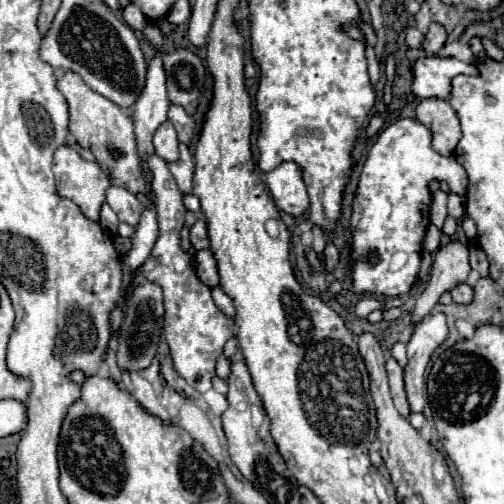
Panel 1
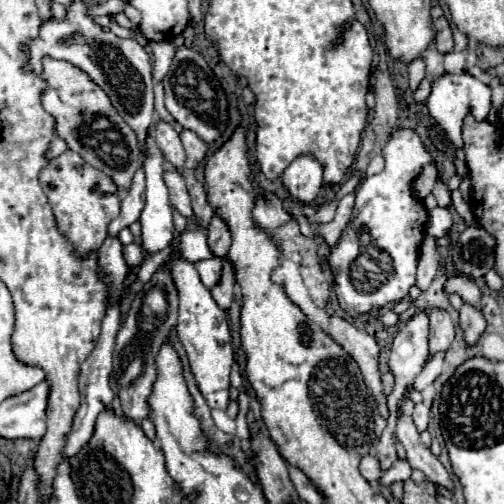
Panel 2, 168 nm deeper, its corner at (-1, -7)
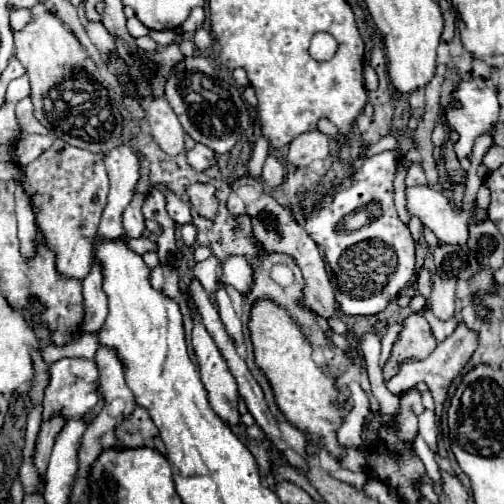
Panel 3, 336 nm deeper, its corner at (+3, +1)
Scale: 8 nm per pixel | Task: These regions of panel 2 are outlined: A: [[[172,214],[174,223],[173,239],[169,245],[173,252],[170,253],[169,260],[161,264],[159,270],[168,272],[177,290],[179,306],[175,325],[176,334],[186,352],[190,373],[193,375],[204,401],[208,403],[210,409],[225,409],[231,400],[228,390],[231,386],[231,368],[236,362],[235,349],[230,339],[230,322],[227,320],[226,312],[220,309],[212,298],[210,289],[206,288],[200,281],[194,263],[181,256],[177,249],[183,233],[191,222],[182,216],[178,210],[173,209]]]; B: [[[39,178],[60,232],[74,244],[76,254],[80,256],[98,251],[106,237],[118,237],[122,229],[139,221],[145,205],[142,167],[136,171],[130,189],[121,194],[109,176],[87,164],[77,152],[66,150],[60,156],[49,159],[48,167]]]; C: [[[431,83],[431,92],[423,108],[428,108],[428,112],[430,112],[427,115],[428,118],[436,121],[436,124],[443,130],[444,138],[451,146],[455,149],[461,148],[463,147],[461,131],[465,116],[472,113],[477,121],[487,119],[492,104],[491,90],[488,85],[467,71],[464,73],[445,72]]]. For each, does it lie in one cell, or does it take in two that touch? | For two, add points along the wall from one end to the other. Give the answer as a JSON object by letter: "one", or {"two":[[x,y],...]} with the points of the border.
{"A":"one","B":{"two":[[121,194],[119,214],[106,228],[108,236]]},"C":"one"}

